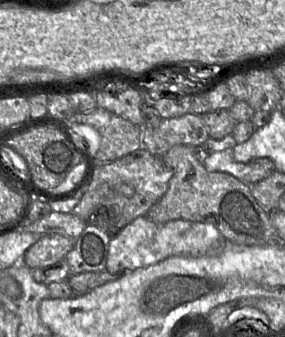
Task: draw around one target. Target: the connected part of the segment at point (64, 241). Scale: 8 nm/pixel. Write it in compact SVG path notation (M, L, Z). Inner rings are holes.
M59 234L43 235L23 255L25 266L33 270L63 260L74 248L75 240Z

